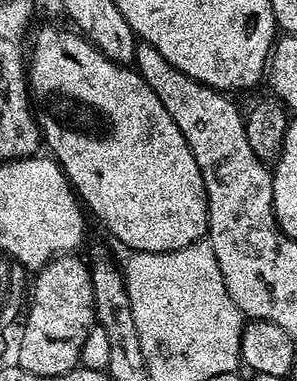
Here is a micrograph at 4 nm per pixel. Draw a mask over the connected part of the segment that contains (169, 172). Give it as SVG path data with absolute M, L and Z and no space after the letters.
M44 26L40 31L33 33L30 38L30 53L26 58L26 77L30 87L30 98L37 107L41 106L44 111L39 111L38 121L42 135L43 145L48 146L47 153L56 159L69 184L76 192L76 197L86 207L87 213L92 214L121 242L129 246L129 251L135 252L174 252L178 248L186 248L190 244L201 241L208 233L208 201L206 200L206 188L198 168L198 160L194 160L194 152L190 152L190 144L186 144L186 136L178 132L178 124L170 120L170 112L162 108L162 100L154 96L154 88L142 80L142 76L135 68L120 66L114 60L102 56L97 46L92 45L83 34L75 29L59 30L56 26Z

